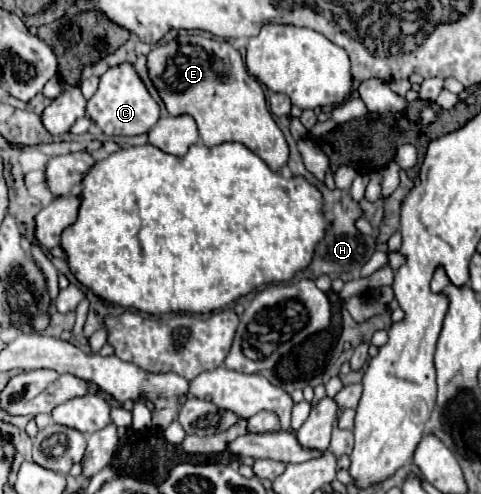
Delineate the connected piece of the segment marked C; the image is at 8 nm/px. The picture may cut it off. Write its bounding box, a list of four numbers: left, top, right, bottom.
[88,63,160,135]

